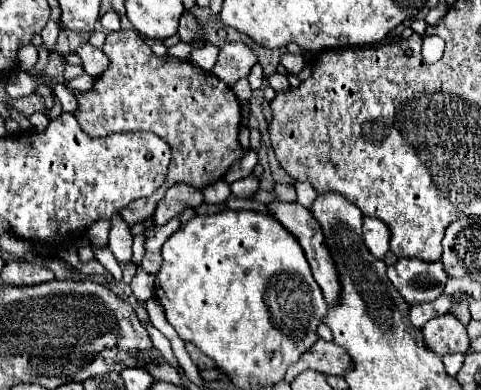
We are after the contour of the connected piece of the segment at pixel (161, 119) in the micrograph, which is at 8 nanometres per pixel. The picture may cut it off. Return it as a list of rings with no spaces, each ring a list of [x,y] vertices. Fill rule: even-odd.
[[[121,29],[121,31],[109,33],[103,45],[103,53],[109,59],[109,67],[95,79],[89,91],[79,91],[75,95],[79,103],[75,109],[75,117],[81,129],[91,137],[105,137],[105,135],[125,133],[125,131],[151,131],[159,135],[163,141],[167,141],[167,145],[171,147],[169,175],[165,183],[151,197],[137,199],[135,203],[129,203],[121,211],[123,221],[129,227],[133,227],[135,223],[143,223],[153,217],[159,199],[163,199],[165,191],[171,185],[187,183],[195,189],[203,189],[223,179],[227,169],[247,153],[247,149],[243,149],[237,139],[239,121],[241,121],[241,105],[239,105],[237,95],[231,91],[231,87],[227,87],[221,79],[215,79],[215,75],[211,75],[209,71],[203,71],[201,67],[193,65],[187,59],[177,59],[171,55],[157,57],[137,31]]]

